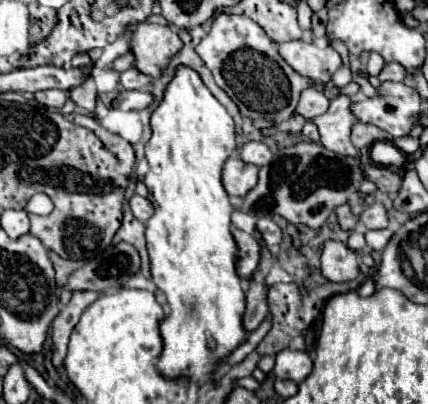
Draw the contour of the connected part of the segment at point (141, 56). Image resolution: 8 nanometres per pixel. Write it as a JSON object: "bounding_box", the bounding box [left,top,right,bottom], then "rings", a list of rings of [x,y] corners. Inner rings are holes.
{"bounding_box":[129,20,183,78],"rings":[[[165,20],[139,22],[129,36],[129,52],[135,56],[135,68],[157,78],[169,64],[169,58],[183,46],[177,32]]]}

